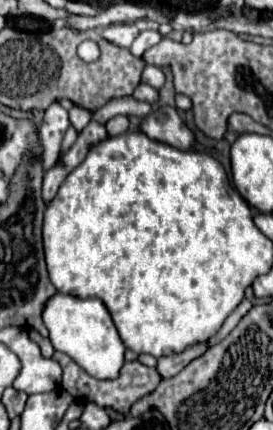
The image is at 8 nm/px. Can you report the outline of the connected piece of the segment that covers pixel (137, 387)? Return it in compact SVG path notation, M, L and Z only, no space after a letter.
M56 351L56 353L54 353L54 359L56 359L56 361L62 365L62 369L64 369L62 387L64 387L76 401L80 401L80 403L90 403L90 401L94 401L94 403L98 403L98 405L102 405L102 407L112 407L112 409L116 409L116 411L120 411L120 413L128 413L128 409L130 409L132 403L136 403L140 397L152 393L152 391L158 387L158 383L162 381L162 377L160 377L160 373L156 371L156 367L146 367L146 365L142 365L140 361L126 361L126 363L122 365L120 375L118 375L116 379L94 379L92 375L88 375L74 359L68 357L66 353Z

